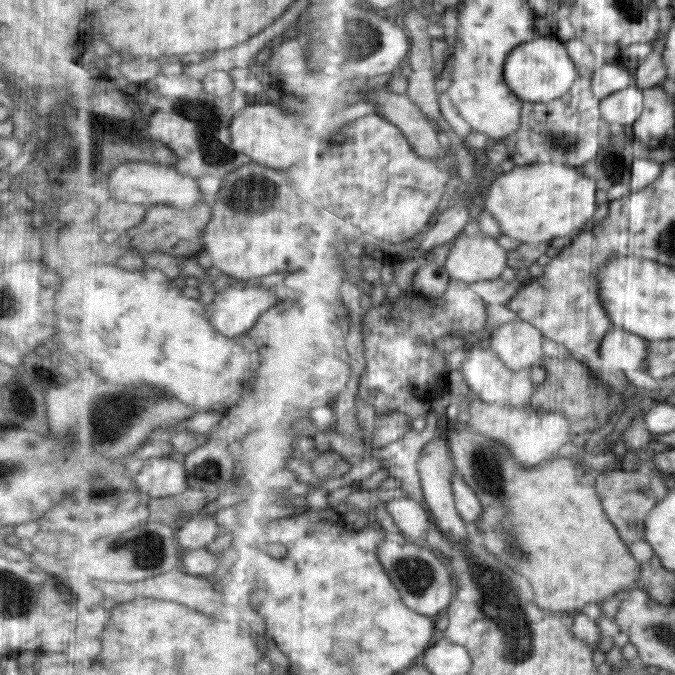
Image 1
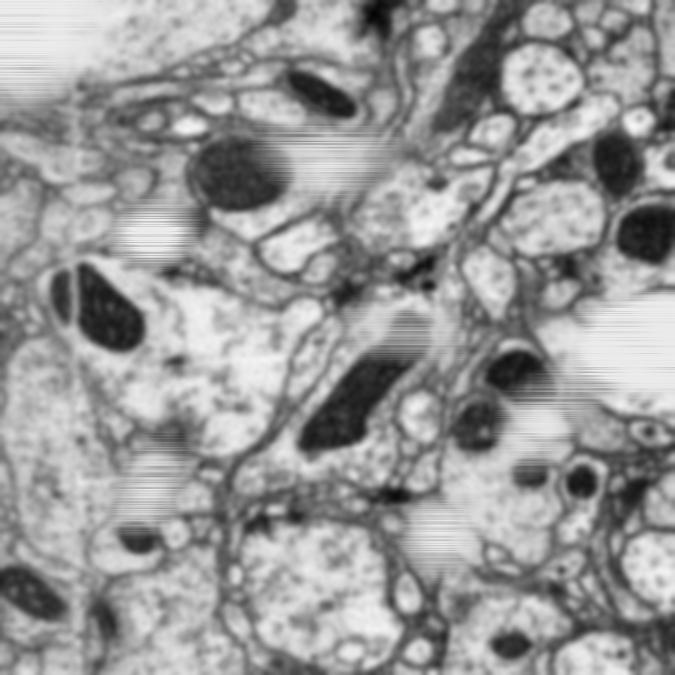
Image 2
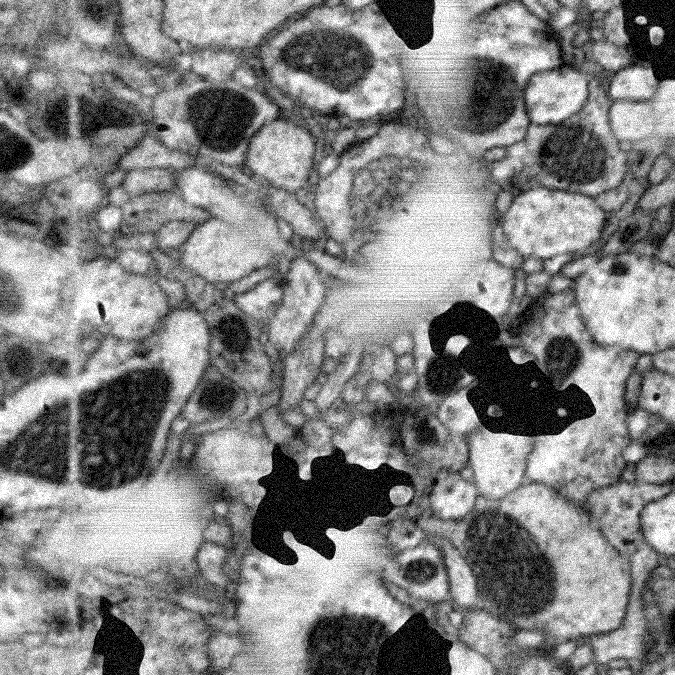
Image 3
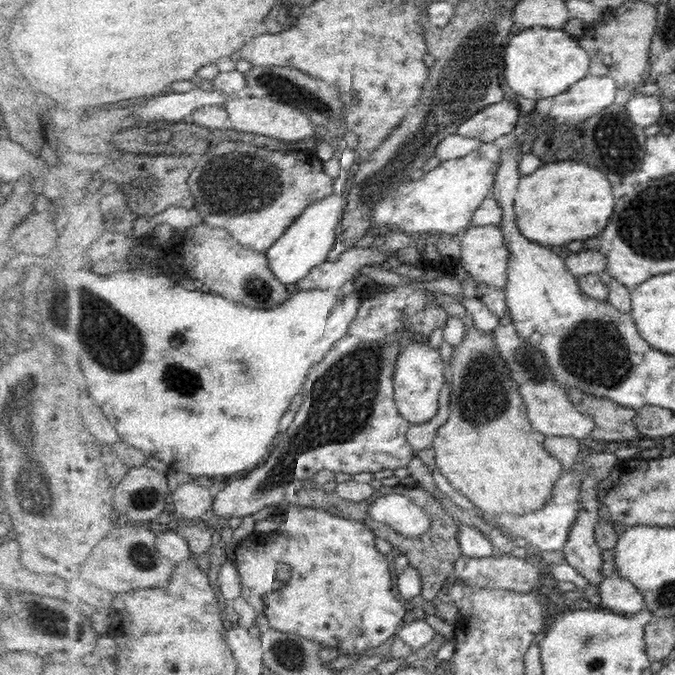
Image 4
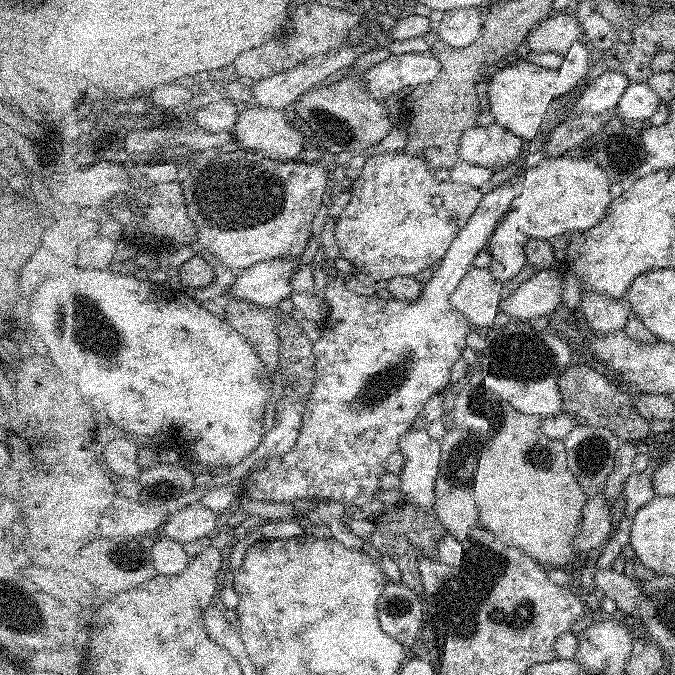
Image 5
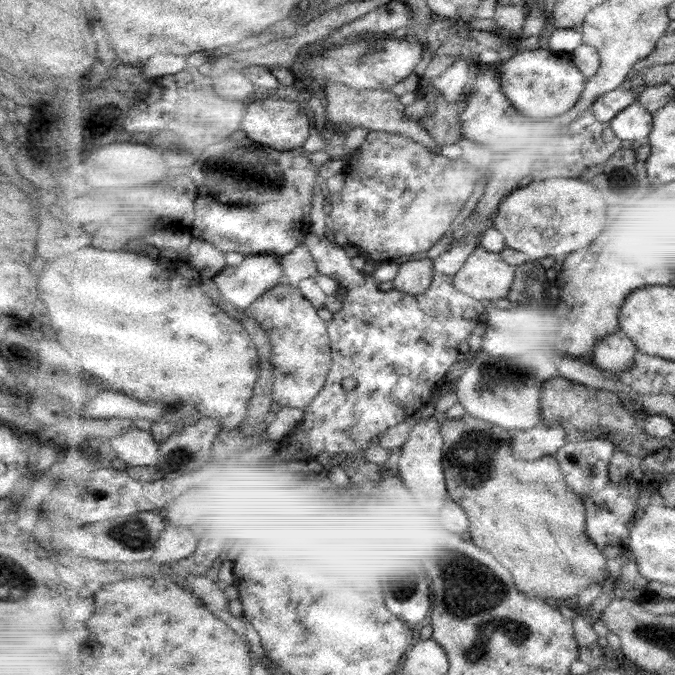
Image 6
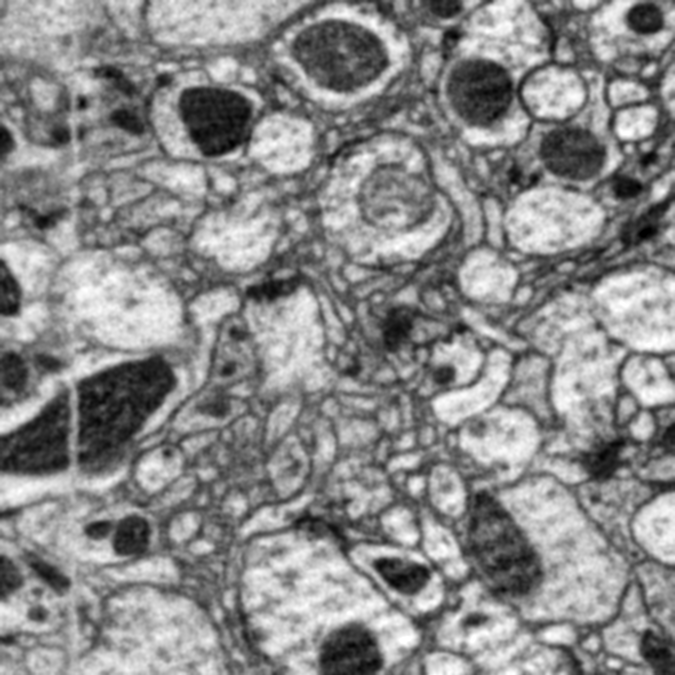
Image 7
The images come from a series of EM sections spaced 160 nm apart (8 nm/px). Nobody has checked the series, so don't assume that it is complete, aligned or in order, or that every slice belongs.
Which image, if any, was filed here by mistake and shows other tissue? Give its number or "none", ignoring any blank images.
none

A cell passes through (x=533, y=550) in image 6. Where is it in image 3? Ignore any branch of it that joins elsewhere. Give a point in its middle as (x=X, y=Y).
(x=575, y=584)

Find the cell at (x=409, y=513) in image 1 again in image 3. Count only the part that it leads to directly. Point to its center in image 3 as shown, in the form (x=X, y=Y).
(x=403, y=535)

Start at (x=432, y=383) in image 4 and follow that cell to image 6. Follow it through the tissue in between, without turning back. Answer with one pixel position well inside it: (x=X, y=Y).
(x=422, y=462)

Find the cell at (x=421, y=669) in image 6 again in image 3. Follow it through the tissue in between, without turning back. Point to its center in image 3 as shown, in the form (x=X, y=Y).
(x=469, y=674)

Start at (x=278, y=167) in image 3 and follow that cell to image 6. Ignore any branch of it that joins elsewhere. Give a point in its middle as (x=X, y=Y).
(x=281, y=124)

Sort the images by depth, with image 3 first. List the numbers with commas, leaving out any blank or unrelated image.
3, 7, 1, 6, 5, 2, 4

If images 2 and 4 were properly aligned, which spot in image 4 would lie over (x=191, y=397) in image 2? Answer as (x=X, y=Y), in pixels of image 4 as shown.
(x=189, y=411)

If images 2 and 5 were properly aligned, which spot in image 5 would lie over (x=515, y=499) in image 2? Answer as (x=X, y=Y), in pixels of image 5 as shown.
(x=520, y=479)

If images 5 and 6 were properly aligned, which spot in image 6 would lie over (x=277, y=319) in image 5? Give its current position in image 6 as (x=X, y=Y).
(x=282, y=299)

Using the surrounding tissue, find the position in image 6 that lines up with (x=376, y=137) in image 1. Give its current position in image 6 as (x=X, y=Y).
(x=386, y=154)

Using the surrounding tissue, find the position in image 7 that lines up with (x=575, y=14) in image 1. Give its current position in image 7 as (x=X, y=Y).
(x=585, y=31)

